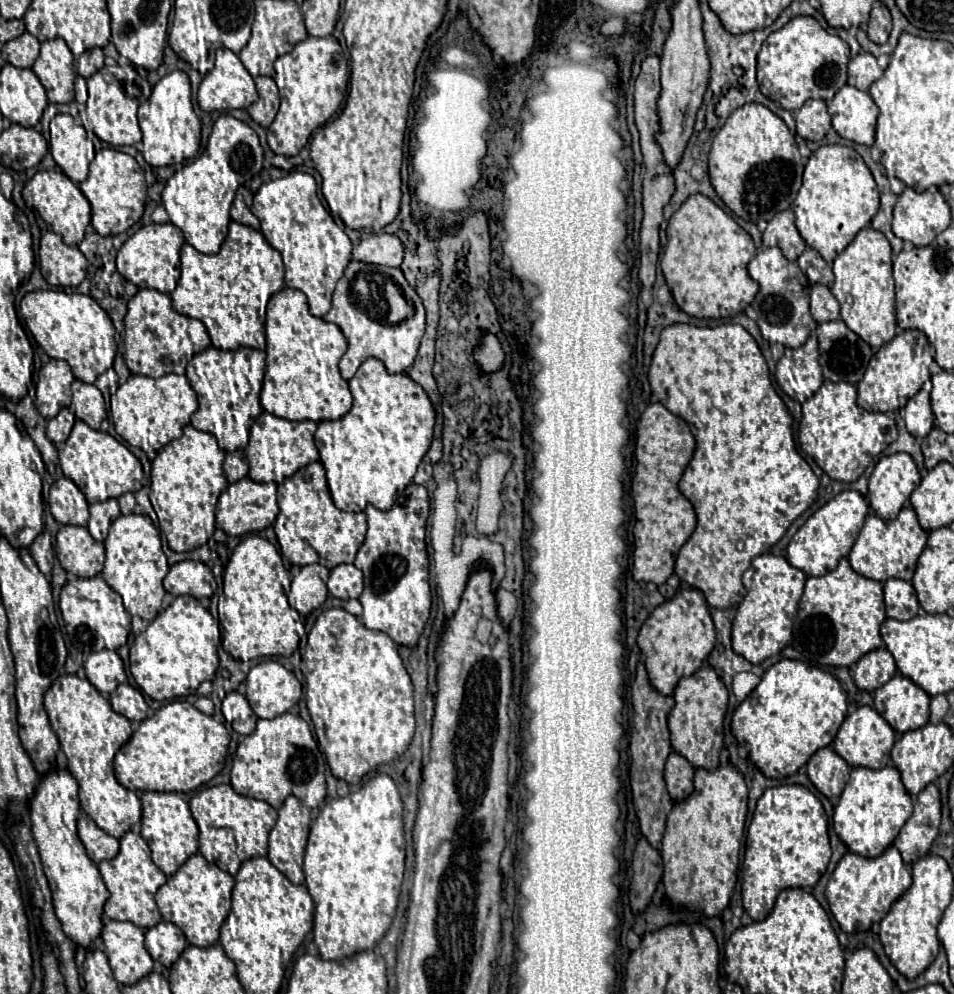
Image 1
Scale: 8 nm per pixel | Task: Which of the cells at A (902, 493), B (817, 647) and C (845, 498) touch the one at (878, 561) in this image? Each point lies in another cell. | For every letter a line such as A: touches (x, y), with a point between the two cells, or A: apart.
A: touches (887, 520)
B: touches (860, 573)
C: touches (857, 534)

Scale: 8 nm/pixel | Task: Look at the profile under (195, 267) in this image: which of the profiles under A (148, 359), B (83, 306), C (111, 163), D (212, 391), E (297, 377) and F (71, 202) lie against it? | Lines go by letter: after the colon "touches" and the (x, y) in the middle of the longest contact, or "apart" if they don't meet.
A: touches (192, 317)
B: apart
C: apart
D: touches (238, 349)
E: touches (265, 316)
F: apart

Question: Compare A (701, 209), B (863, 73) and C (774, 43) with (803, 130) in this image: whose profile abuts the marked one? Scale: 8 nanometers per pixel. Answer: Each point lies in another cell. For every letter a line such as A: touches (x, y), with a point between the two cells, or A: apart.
A: apart
B: apart
C: touches (810, 99)

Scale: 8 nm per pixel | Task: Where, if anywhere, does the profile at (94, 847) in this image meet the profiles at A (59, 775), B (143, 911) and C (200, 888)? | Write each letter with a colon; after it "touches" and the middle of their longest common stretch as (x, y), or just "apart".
A: touches (83, 843)
B: touches (112, 857)
C: apart

